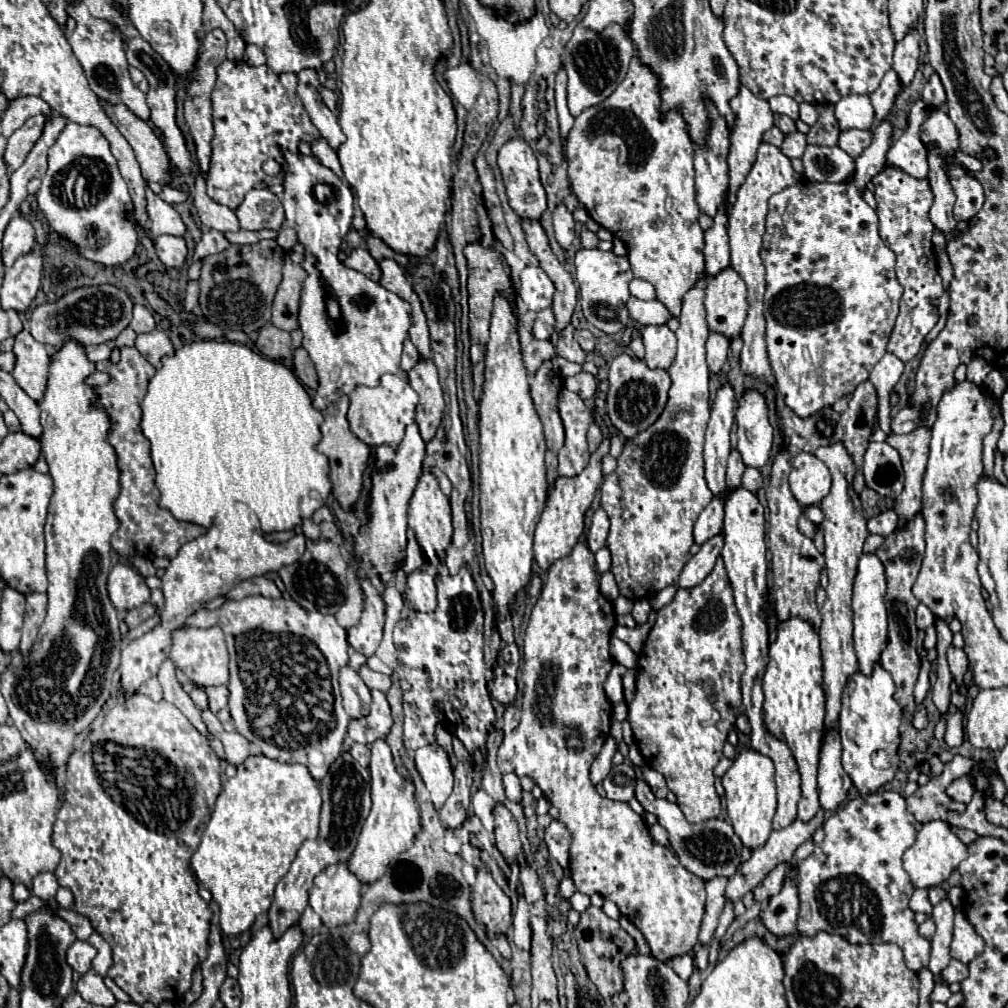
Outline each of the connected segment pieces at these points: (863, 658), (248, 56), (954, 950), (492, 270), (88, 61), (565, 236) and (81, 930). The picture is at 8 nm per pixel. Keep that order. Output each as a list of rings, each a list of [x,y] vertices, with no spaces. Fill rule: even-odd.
[[[862,553],[858,559],[858,573],[854,579],[854,595],[852,595],[852,611],[854,611],[854,651],[860,663],[860,671],[864,675],[872,673],[874,663],[878,663],[882,645],[886,641],[886,627],[888,627],[888,615],[884,605],[886,595],[886,573],[884,565],[878,559],[876,553]]]
[[[248,45],[246,47],[246,53],[244,53],[244,61],[248,65],[264,65],[266,63],[266,55],[264,55],[264,51],[260,47]]]
[[[956,909],[950,957],[968,965],[976,955],[980,955],[980,951],[984,951],[984,941],[976,935],[976,931],[972,931],[972,925],[964,919],[964,915],[960,915],[960,909]]]
[[[472,243],[466,247],[466,259],[468,259],[468,267],[472,271],[470,279],[468,279],[468,291],[470,291],[470,339],[472,339],[472,347],[470,347],[470,359],[472,359],[472,369],[476,367],[478,361],[484,359],[484,351],[486,351],[486,341],[488,341],[488,323],[490,323],[490,311],[492,311],[492,299],[494,293],[502,293],[504,297],[512,299],[512,281],[508,275],[508,269],[504,267],[504,263],[500,261],[500,253],[494,249],[484,247],[482,243]]]
[[[78,1],[74,5],[68,5],[68,15],[76,19],[76,29],[68,37],[68,43],[80,61],[90,89],[100,97],[100,99],[116,99],[116,103],[124,103],[130,111],[136,111],[140,119],[148,121],[148,105],[146,105],[146,95],[132,83],[130,73],[128,73],[128,61],[124,55],[124,41],[122,33],[114,23],[94,19],[88,11],[88,7]]]
[[[556,205],[554,209],[554,231],[562,249],[568,249],[574,239],[574,219],[566,205]]]
[[[60,909],[58,913],[60,913],[60,917],[64,917],[72,925],[72,931],[76,933],[78,939],[88,939],[94,933],[88,917],[84,917],[84,915],[76,913],[76,911],[66,911],[66,909]]]

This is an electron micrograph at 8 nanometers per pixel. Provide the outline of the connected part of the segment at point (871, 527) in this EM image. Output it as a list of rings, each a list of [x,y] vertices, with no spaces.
[[[884,511],[872,519],[868,519],[868,531],[878,533],[882,537],[888,537],[896,529],[896,513],[894,511]]]

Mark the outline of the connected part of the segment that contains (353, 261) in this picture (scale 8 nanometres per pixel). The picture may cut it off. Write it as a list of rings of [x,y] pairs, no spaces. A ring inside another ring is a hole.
[[[354,249],[354,251],[350,251],[350,255],[344,261],[344,265],[350,267],[350,269],[356,269],[360,273],[364,273],[372,281],[380,279],[380,267],[378,267],[378,263],[372,259],[372,255],[366,249]]]

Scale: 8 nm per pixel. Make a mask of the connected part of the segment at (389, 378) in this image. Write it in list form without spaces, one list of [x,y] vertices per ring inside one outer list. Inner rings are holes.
[[[382,375],[378,387],[360,385],[350,393],[350,409],[348,409],[350,429],[368,447],[378,447],[378,445],[398,447],[404,437],[404,429],[410,423],[414,423],[416,405],[418,405],[418,395],[402,375]]]

